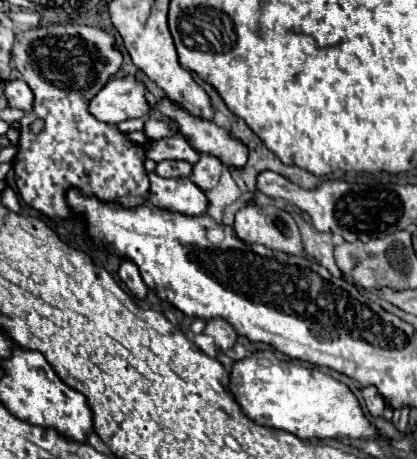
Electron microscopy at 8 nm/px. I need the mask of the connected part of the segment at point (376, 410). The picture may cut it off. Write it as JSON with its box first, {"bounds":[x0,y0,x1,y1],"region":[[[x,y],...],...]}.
{"bounds":[361,386,385,416],"region":[[[365,386],[365,388],[361,388],[361,394],[363,394],[363,400],[365,400],[365,404],[367,404],[367,410],[369,410],[373,416],[381,416],[381,414],[383,414],[383,408],[385,408],[385,400],[379,396],[377,388]]]}

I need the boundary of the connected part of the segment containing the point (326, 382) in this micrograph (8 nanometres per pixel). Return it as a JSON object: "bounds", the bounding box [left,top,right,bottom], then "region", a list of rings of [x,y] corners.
{"bounds":[229,350,377,440],"region":[[[272,350],[257,351],[249,357],[251,358],[235,362],[231,370],[229,390],[235,396],[235,400],[239,402],[239,406],[243,408],[243,412],[257,424],[267,426],[267,428],[285,430],[289,434],[295,434],[301,440],[309,440],[309,438],[339,438],[339,440],[341,438],[361,438],[361,440],[367,440],[367,438],[377,436],[375,426],[363,416],[359,400],[343,382],[331,378],[329,374],[317,368],[305,368],[295,362],[277,360]]]}

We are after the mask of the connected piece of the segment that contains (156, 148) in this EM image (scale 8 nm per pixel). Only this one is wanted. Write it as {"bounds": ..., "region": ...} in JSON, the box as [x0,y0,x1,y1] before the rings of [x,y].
{"bounds":[145,136,199,164],"region":[[[171,136],[171,138],[161,138],[161,140],[153,140],[147,142],[145,152],[149,158],[153,158],[155,162],[163,162],[163,160],[185,160],[189,164],[195,164],[199,160],[199,152],[193,152],[193,146],[181,136]]]}

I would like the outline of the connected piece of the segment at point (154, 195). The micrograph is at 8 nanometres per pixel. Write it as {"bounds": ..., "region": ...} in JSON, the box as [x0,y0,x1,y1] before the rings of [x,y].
{"bounds":[149,172,209,216],"region":[[[151,172],[149,181],[149,202],[155,208],[181,212],[185,216],[201,216],[207,212],[209,200],[205,190],[189,178],[161,178]]]}

